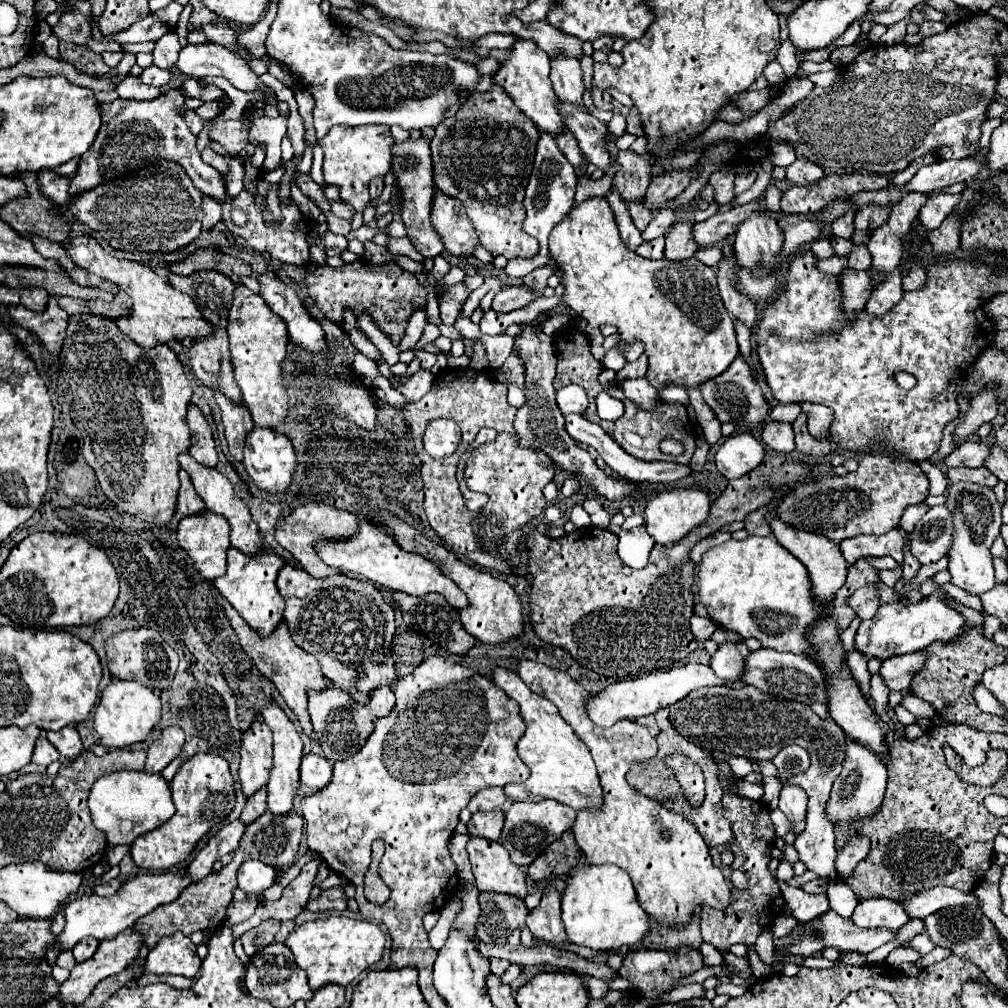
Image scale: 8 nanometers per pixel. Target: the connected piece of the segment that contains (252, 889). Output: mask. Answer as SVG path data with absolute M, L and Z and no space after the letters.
M245 861L237 871L237 883L247 895L259 897L275 883L275 875L277 873L271 865L265 865L261 861Z

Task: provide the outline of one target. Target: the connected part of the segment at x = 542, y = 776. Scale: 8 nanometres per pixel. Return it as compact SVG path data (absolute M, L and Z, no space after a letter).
M497 667L493 671L493 683L501 687L511 699L515 699L521 707L523 721L527 725L525 735L521 737L517 751L523 763L531 769L531 777L525 783L511 783L505 787L505 795L513 801L541 801L555 799L563 805L581 809L599 809L603 803L603 791L599 785L597 769L591 759L585 743L575 735L575 731L563 721L559 709L545 697L533 693L519 675Z

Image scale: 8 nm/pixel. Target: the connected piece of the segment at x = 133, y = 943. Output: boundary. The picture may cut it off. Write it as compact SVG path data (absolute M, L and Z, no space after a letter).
M127 929L123 935L117 935L117 939L103 939L103 941L99 943L95 955L93 955L91 959L87 959L87 961L77 963L75 969L71 971L69 981L65 981L65 983L61 985L61 999L63 999L63 1003L65 1003L65 1005L67 1005L67 1003L75 1003L75 1005L77 1005L77 1003L83 1003L83 1001L91 995L93 987L95 987L101 979L105 979L105 977L109 977L109 975L119 975L125 967L129 967L129 965L133 963L133 959L137 957L137 953L139 953L141 947L143 947L141 939L137 939L137 935L133 935L133 931L129 931L129 929Z

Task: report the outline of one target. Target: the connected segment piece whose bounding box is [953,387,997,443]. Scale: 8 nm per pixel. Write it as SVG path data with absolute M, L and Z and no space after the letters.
M987 387L981 393L973 395L969 411L959 419L959 425L955 427L953 435L957 437L957 441L965 441L971 435L977 433L977 429L983 423L989 423L997 417L997 401L995 401L995 389Z

